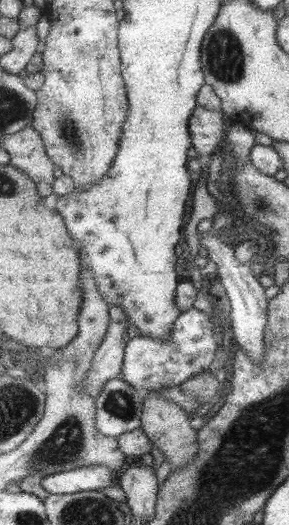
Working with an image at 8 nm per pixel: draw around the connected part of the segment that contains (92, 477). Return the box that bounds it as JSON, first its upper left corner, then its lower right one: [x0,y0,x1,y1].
[42,465,118,495]

